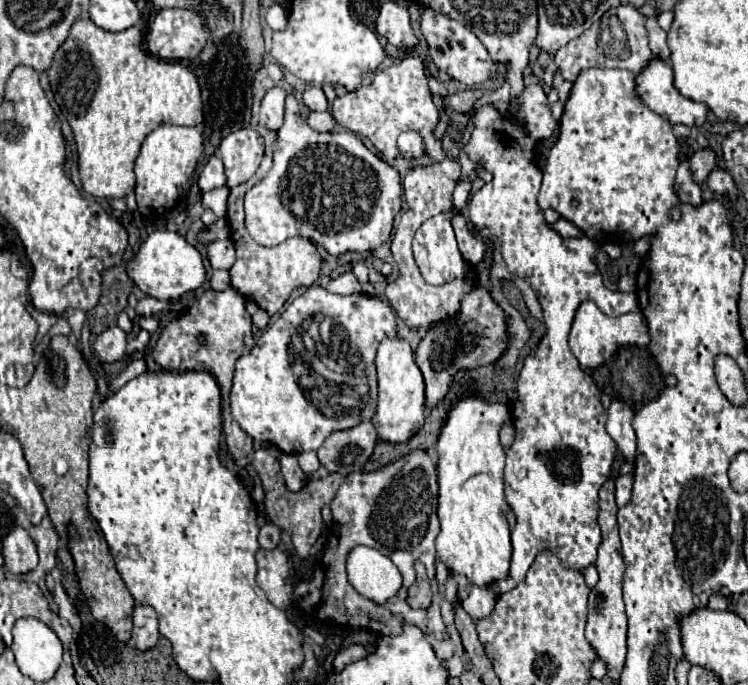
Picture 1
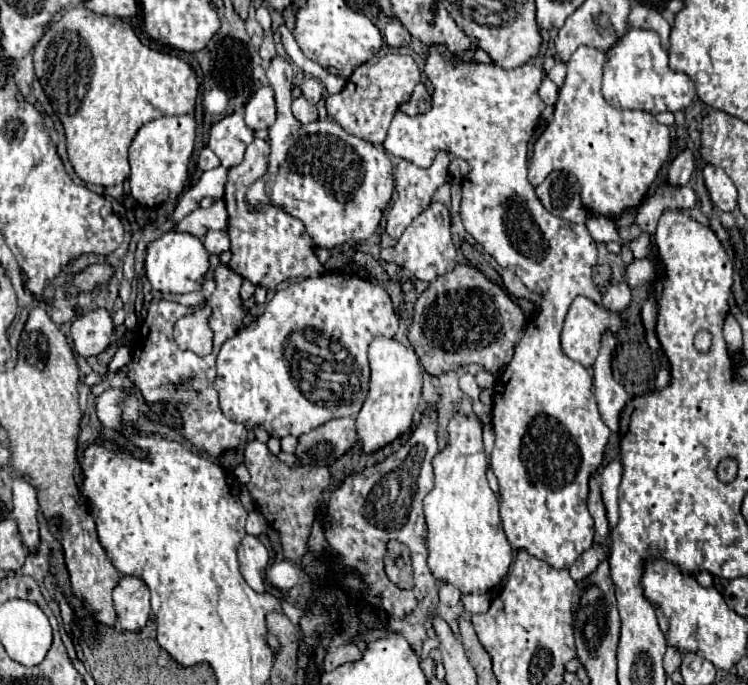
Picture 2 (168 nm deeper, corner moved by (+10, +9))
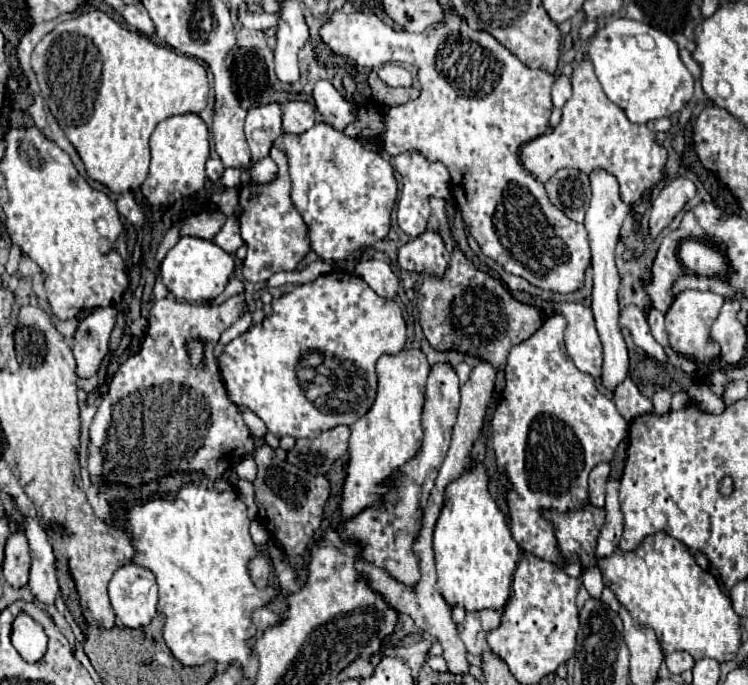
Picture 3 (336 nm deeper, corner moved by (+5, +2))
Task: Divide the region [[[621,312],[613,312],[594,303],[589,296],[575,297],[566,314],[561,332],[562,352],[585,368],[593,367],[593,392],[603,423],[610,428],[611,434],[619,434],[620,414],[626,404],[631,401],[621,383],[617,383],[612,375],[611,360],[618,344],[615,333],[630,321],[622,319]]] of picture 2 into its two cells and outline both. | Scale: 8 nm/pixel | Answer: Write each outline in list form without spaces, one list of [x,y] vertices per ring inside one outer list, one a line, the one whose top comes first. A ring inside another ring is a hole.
[[[589,296],[575,297],[566,314],[561,332],[562,352],[574,361],[578,361],[585,368],[594,366],[599,355],[600,346],[605,332],[618,332],[622,327],[629,325],[630,321],[622,319],[621,312],[613,312],[594,303]]]
[[[605,332],[603,335],[602,343],[599,350],[599,355],[596,358],[593,366],[593,392],[598,406],[598,412],[600,412],[600,418],[603,423],[610,428],[611,434],[619,434],[619,420],[620,414],[626,404],[631,401],[628,393],[621,383],[617,383],[612,375],[611,360],[613,351],[617,346],[618,341],[615,333]]]

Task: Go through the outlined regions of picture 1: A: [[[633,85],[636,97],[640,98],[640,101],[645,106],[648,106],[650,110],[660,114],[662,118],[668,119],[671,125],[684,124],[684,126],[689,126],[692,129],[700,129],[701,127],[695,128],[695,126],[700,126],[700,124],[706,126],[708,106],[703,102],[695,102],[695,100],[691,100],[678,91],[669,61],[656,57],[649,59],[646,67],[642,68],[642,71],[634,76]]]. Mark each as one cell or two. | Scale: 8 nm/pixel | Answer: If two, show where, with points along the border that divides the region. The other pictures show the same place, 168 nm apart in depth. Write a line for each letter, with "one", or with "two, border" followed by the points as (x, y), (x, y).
A: one

